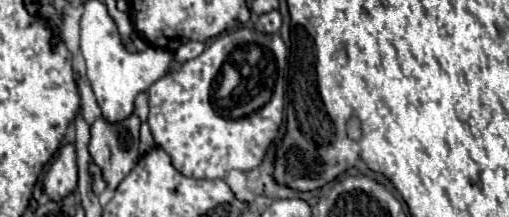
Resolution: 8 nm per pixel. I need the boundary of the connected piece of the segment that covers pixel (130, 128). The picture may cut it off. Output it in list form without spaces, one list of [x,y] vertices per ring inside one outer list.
[[[136,114],[130,118],[108,124],[104,118],[96,120],[92,126],[92,138],[90,138],[90,156],[94,164],[102,170],[102,178],[108,184],[110,190],[116,190],[116,186],[126,178],[126,174],[138,164],[140,154],[138,154],[138,130],[140,130],[141,121]]]

